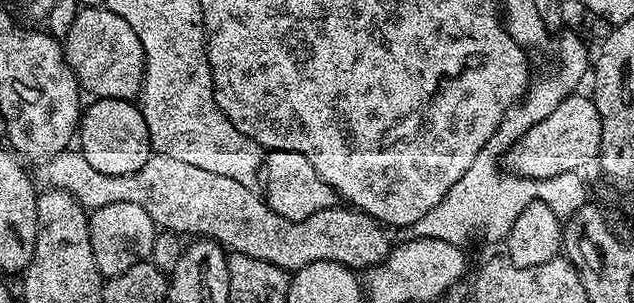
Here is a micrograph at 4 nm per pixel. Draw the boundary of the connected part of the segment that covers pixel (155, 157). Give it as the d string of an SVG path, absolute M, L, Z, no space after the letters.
M65 151L58 153L51 157L49 161L39 162L35 166L36 175L35 180L41 186L50 189L61 189L70 195L74 195L74 199L78 199L78 203L86 210L97 209L98 207L110 207L110 203L134 203L138 207L142 207L146 211L146 215L150 215L152 222L161 230L177 235L185 235L184 233L196 233L197 238L207 239L209 241L217 241L219 245L223 245L225 250L233 253L241 253L242 255L254 255L254 259L266 259L270 263L274 263L280 269L285 271L297 271L310 263L318 263L319 260L337 261L338 264L345 265L346 268L353 271L364 271L369 267L376 265L379 261L384 260L388 255L390 248L390 240L386 234L385 226L381 225L370 215L361 213L351 207L337 207L335 209L327 209L326 211L318 211L314 215L310 215L310 219L302 219L301 221L291 221L290 219L282 219L282 215L275 213L266 202L259 192L255 193L255 188L252 185L243 185L238 183L238 179L226 179L226 175L214 175L214 171L202 171L202 167L193 167L190 163L181 163L179 159L170 159L166 155L158 152L153 152L146 159L146 163L142 163L142 167L138 167L138 171L134 171L130 175L102 175L102 171L94 171L94 167L90 167L90 163L86 163L86 159L79 151Z

